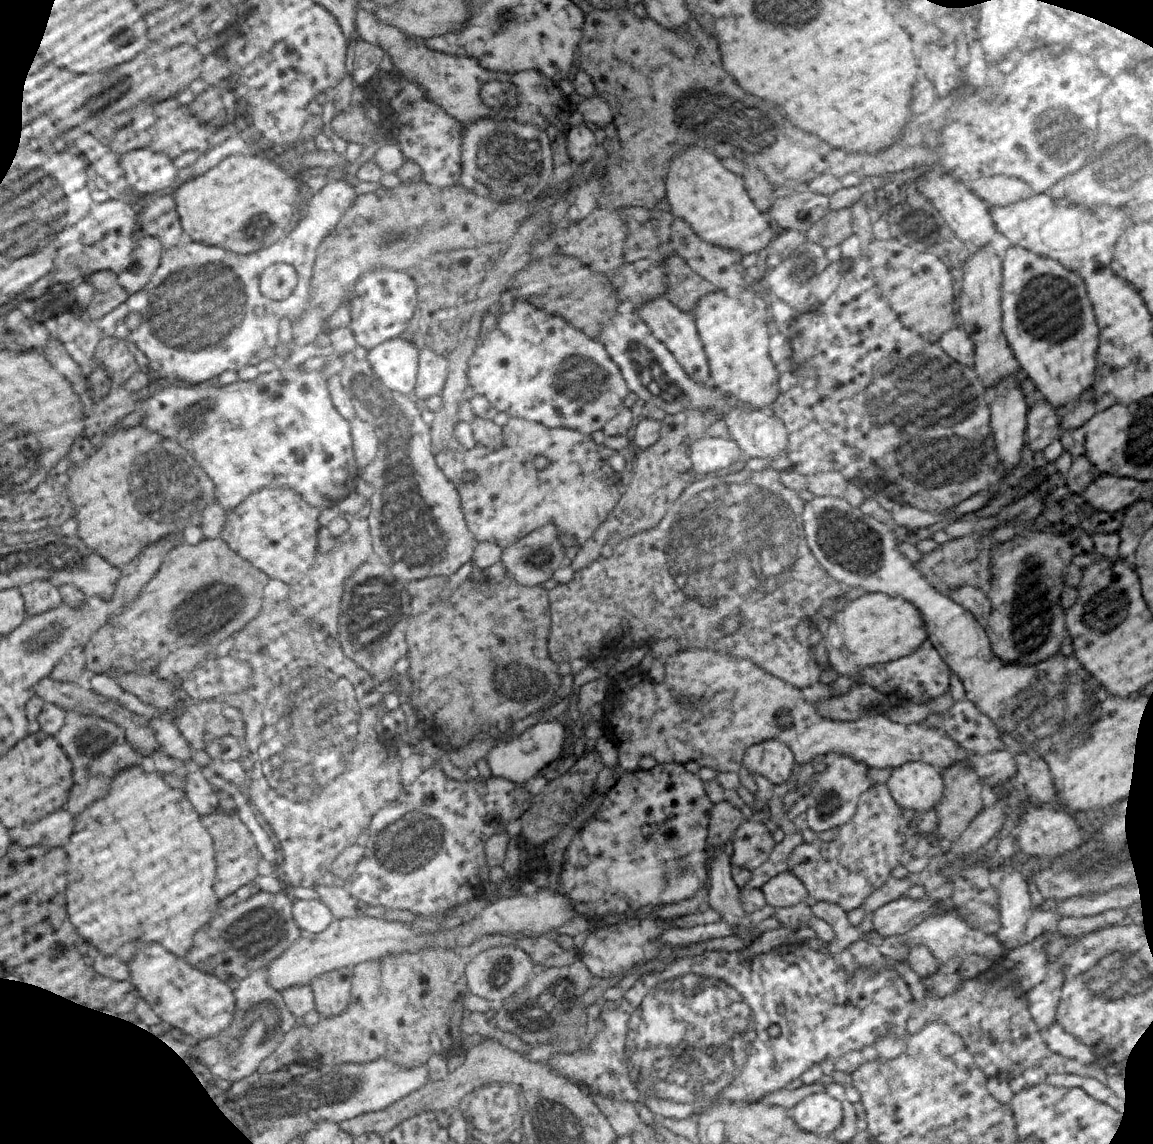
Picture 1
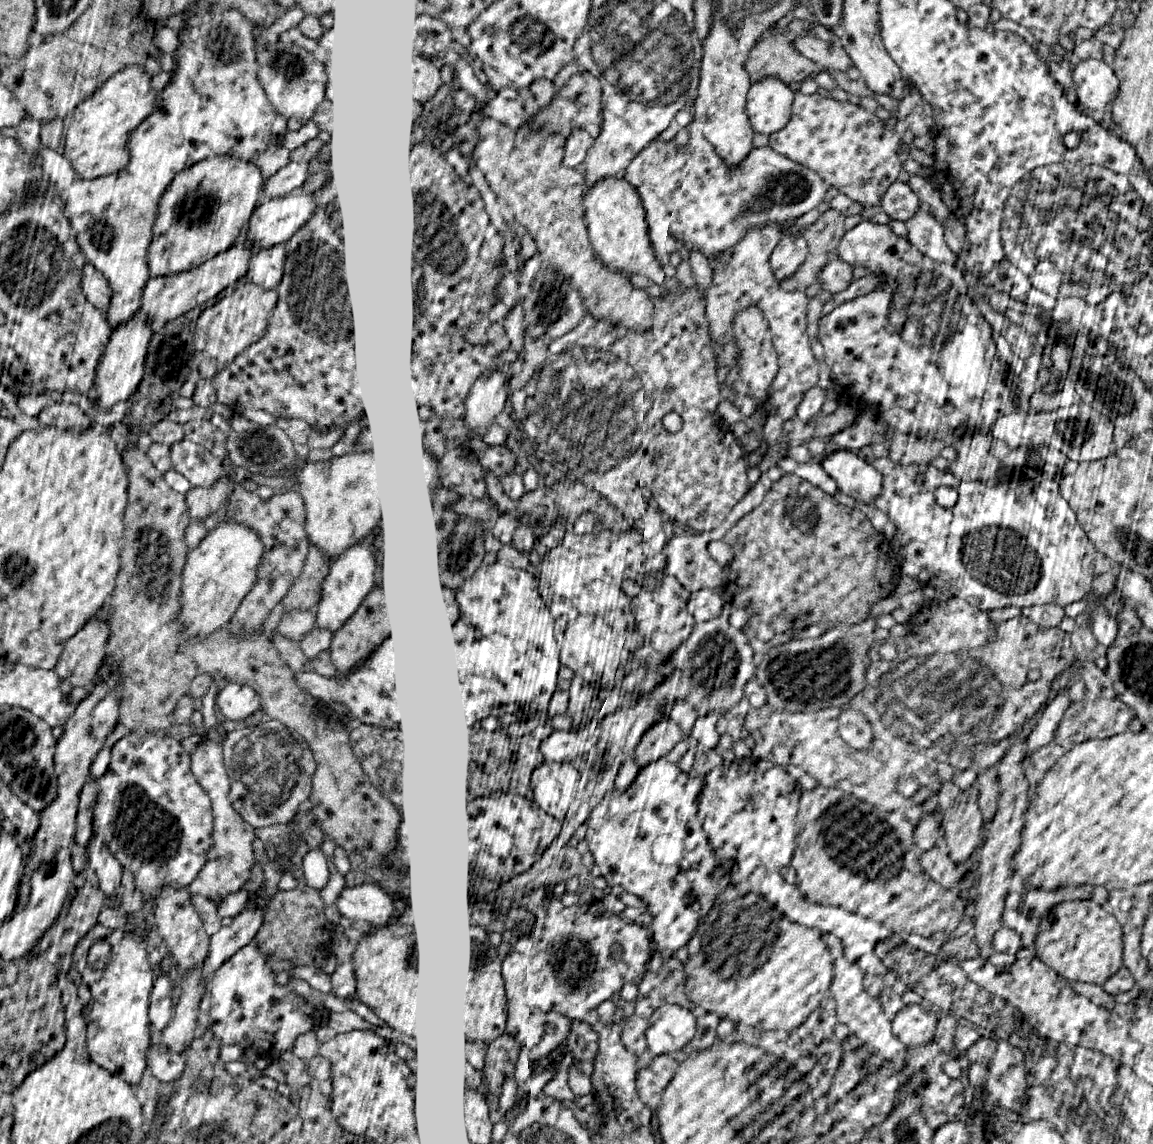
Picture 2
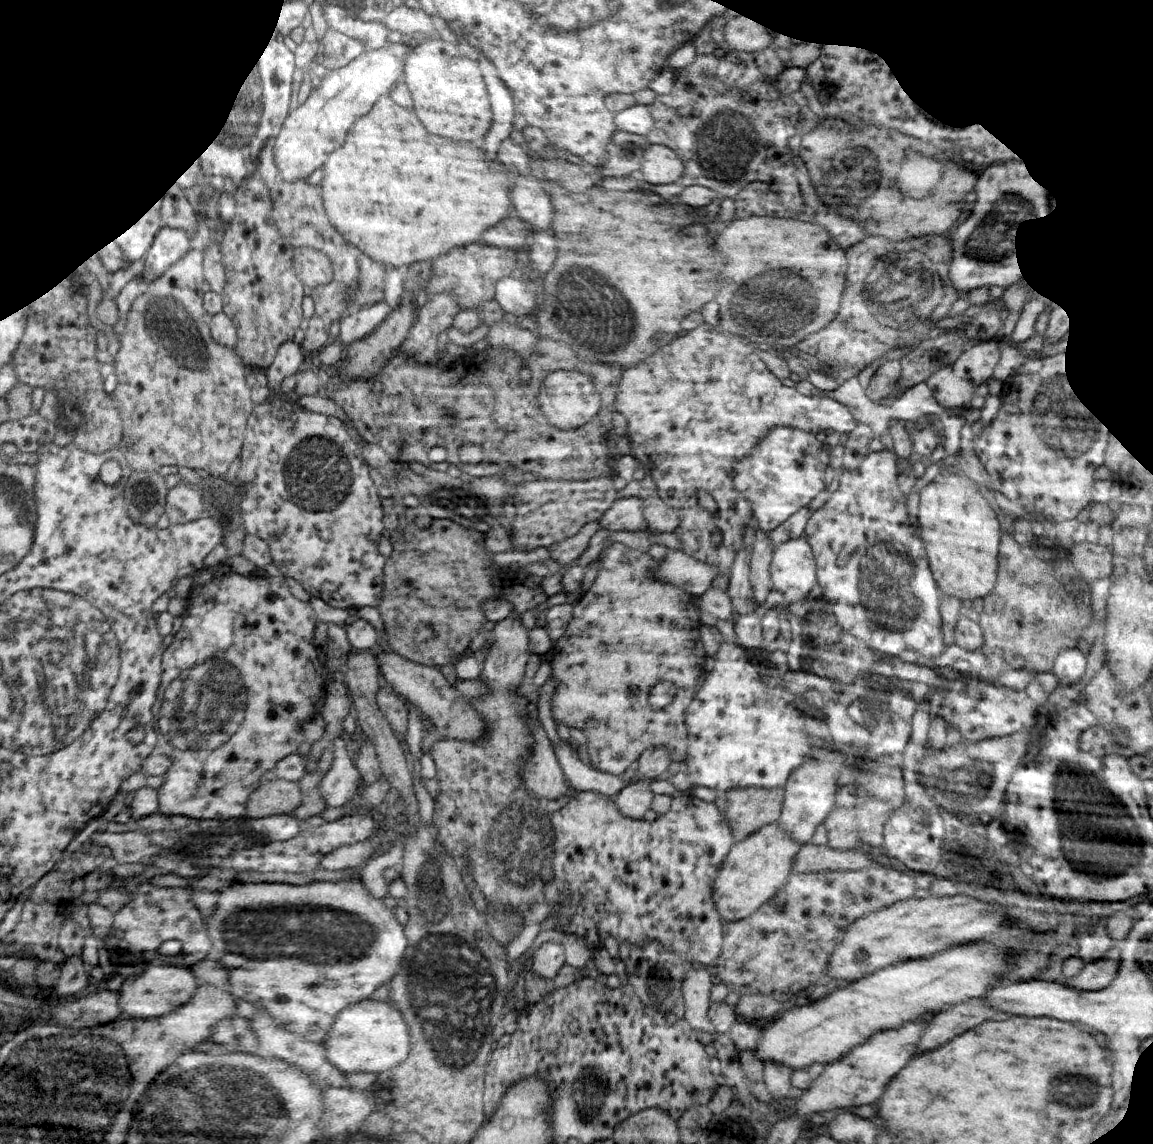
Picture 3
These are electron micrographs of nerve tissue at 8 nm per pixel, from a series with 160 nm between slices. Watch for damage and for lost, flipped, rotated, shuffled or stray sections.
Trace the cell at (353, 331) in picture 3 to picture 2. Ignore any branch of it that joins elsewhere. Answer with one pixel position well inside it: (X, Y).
(1043, 734)

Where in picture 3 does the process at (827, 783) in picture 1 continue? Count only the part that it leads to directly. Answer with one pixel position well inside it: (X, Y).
(310, 947)

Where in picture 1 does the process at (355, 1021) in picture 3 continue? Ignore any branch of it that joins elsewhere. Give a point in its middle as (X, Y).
(875, 628)

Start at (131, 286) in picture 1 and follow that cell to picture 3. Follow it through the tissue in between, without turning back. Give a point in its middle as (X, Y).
(952, 387)

